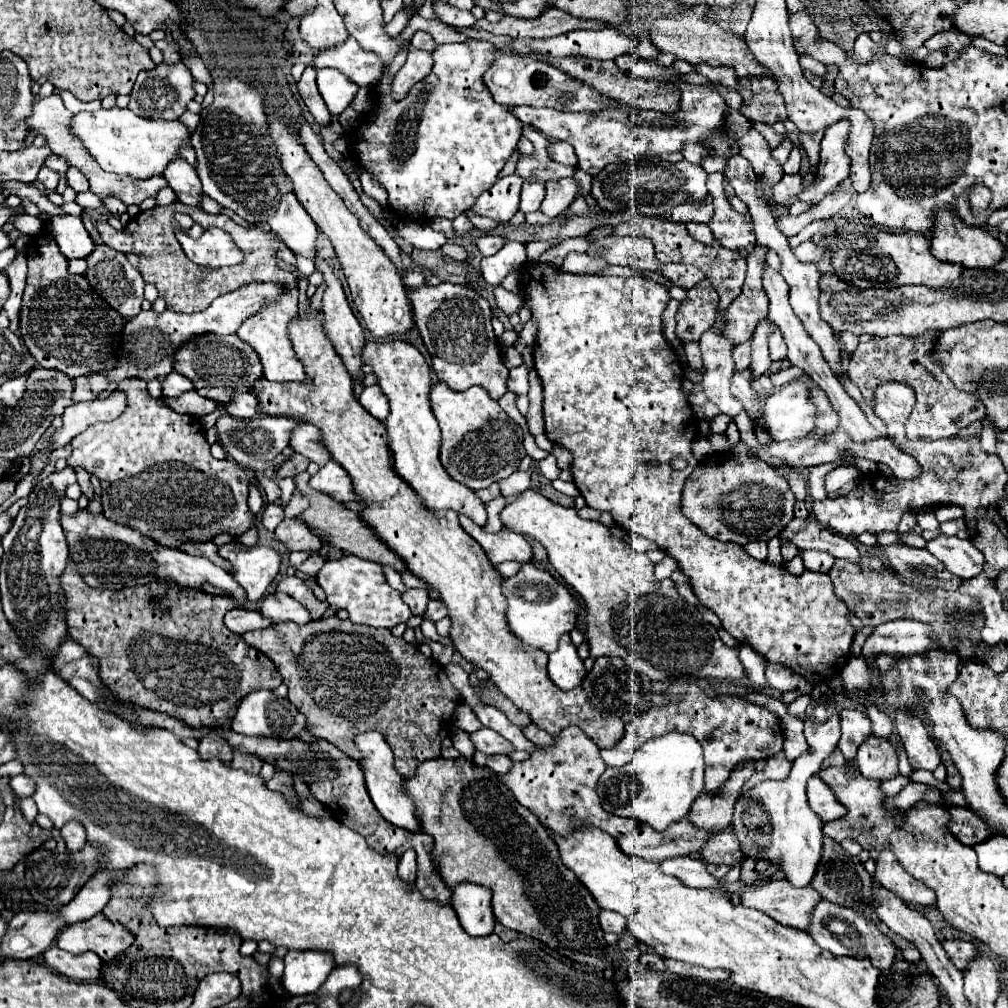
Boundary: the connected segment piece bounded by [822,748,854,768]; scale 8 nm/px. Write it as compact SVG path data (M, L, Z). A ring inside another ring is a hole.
M836 748L824 762L822 762L822 768L830 768L830 766L842 766L842 764L850 764L850 766L854 766L850 760L846 760L846 758L842 758L842 752Z

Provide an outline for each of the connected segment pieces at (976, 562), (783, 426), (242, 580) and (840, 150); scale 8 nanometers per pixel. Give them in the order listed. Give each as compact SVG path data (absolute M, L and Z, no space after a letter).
M936 536L934 540L926 542L926 550L934 554L946 568L962 578L972 578L982 574L984 568L984 556L974 548L970 540L960 540L958 536Z
M788 382L778 388L772 396L764 400L762 418L766 422L766 430L772 440L784 442L794 440L798 436L808 436L814 430L814 406L808 402L808 386L804 382Z
M228 542L218 548L218 554L232 562L234 580L246 590L248 600L260 600L266 594L282 564L280 552L260 544L246 548L240 542Z
M840 120L826 130L826 134L820 142L818 178L814 180L814 184L806 192L800 192L798 198L802 202L812 204L812 206L818 204L826 192L834 190L834 186L850 174L850 158L844 154L846 136L848 136L848 122L846 120Z

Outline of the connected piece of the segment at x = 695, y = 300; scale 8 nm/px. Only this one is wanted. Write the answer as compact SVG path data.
M708 280L686 290L686 298L680 302L680 310L676 314L676 336L682 342L700 340L700 334L714 324L716 308L718 292Z

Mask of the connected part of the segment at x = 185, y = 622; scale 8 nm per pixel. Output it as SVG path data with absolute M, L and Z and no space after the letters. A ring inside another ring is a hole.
M70 558L60 576L60 584L66 596L68 636L82 644L94 658L98 658L102 682L108 684L108 688L114 690L114 694L124 702L166 712L170 716L178 716L178 720L190 724L192 728L208 730L210 734L204 734L198 744L200 756L218 756L228 764L232 760L232 746L224 738L224 732L230 730L236 702L260 688L274 690L282 684L282 676L276 672L274 664L224 626L222 618L234 608L232 600L222 600L222 596L210 596L200 590L192 592L190 588L182 588L168 580L154 580L150 584L122 588L118 592L90 588L82 576L78 576L76 564Z

